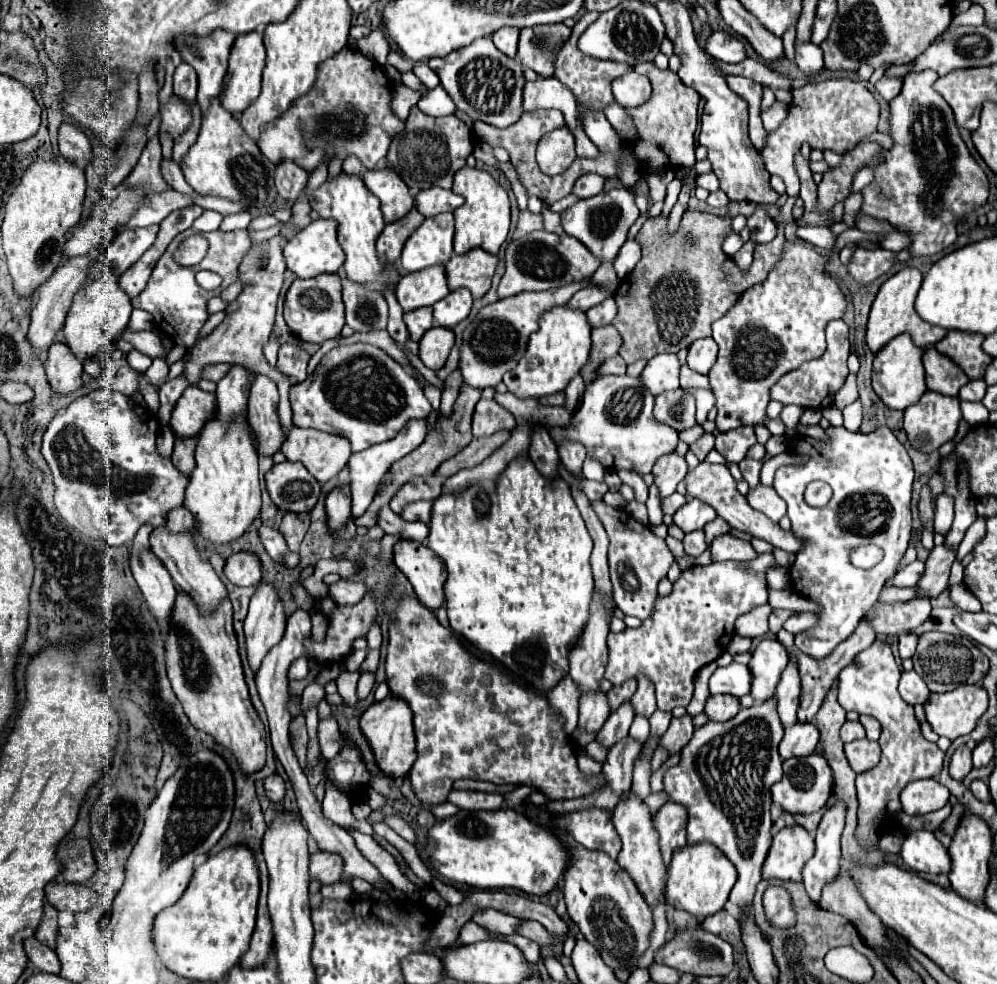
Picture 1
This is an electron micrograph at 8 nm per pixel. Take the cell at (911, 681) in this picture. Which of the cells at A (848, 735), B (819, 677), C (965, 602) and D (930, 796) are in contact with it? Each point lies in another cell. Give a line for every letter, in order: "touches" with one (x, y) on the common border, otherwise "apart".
A: apart
B: apart
C: apart
D: apart

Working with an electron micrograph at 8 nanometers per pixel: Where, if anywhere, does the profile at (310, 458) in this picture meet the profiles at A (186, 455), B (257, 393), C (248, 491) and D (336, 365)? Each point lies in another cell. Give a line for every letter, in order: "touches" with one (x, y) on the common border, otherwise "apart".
A: apart
B: touches (284, 441)
C: apart
D: touches (329, 433)

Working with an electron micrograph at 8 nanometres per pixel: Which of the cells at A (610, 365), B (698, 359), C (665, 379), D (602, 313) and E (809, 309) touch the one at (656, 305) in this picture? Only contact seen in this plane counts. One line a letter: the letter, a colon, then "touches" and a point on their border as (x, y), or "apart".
A: touches (623, 359)
B: touches (698, 339)
C: touches (661, 353)
D: touches (617, 307)
E: touches (747, 288)

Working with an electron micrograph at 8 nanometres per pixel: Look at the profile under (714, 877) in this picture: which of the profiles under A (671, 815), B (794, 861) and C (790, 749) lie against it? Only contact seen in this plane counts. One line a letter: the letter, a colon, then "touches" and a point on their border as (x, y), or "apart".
A: touches (673, 852)
B: apart
C: apart

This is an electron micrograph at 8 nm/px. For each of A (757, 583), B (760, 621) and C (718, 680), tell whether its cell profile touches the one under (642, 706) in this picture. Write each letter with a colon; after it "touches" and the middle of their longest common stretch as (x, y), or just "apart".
A: touches (653, 687)
B: apart
C: apart

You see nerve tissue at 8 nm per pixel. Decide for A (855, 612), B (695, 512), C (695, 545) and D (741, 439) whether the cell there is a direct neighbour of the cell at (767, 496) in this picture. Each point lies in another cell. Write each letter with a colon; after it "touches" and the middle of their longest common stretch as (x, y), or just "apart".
A: touches (781, 499)
B: apart
C: apart
D: apart

